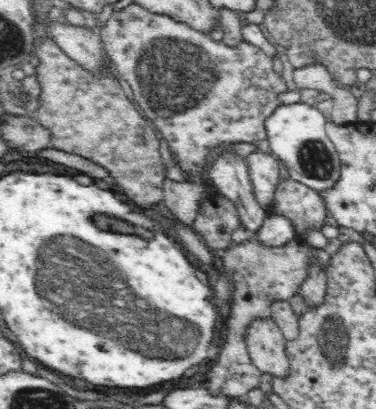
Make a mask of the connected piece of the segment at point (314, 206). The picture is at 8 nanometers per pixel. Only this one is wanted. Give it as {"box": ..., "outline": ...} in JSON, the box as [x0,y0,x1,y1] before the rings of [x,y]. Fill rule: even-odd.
{"box":[275,179,328,231],"outline":[[[279,179],[275,193],[277,213],[281,213],[283,218],[289,218],[294,229],[297,227],[301,231],[311,225],[323,227],[328,209],[323,205],[323,199],[319,199],[317,191],[295,180]]]}

